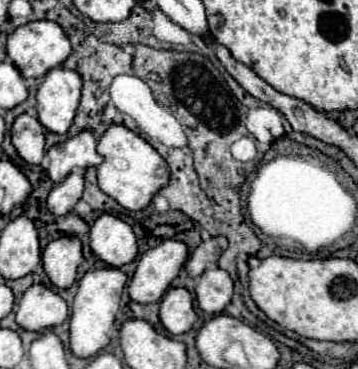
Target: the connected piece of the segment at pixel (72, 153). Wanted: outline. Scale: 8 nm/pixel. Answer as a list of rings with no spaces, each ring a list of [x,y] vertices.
[[[88,130],[68,138],[64,144],[52,146],[46,154],[50,158],[46,174],[52,182],[62,182],[72,170],[84,170],[90,166],[96,168],[102,164],[102,156],[96,152],[96,138]]]

